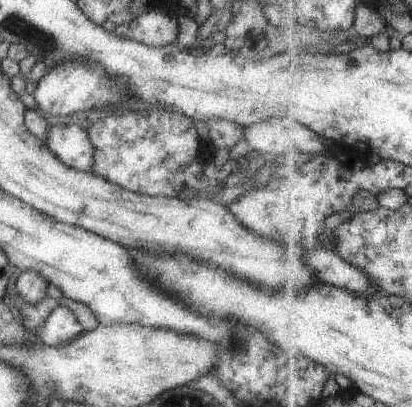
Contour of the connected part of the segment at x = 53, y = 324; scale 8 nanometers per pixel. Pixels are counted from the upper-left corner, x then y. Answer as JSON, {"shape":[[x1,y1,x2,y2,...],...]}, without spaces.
{"shape":[[58,306,47,315,37,337,43,344,56,347,68,343,84,330,68,308]]}

